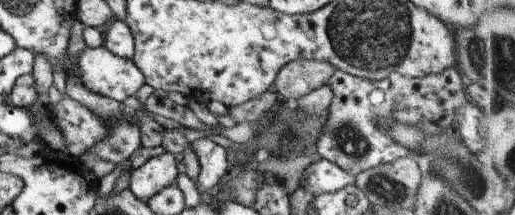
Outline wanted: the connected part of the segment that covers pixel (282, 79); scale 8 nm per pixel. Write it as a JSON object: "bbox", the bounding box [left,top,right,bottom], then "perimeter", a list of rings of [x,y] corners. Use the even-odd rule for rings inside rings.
{"bbox":[276,56,335,103],"perimeter":[[[301,56],[283,66],[277,74],[276,92],[282,96],[285,103],[294,102],[309,92],[328,85],[335,69],[326,61],[305,59]]]}

